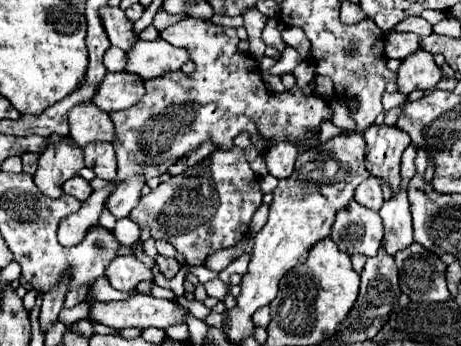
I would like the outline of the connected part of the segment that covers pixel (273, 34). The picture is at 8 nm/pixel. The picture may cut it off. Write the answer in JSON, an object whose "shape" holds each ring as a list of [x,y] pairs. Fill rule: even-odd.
{"shape":[[[277,18],[269,20],[267,26],[263,28],[263,34],[261,34],[265,46],[273,46],[273,48],[277,48],[279,52],[283,52],[283,48],[285,48],[285,42],[283,42],[283,38],[281,38],[281,32],[283,32],[283,30],[285,30],[285,24],[283,24],[281,20],[277,20]]]}

